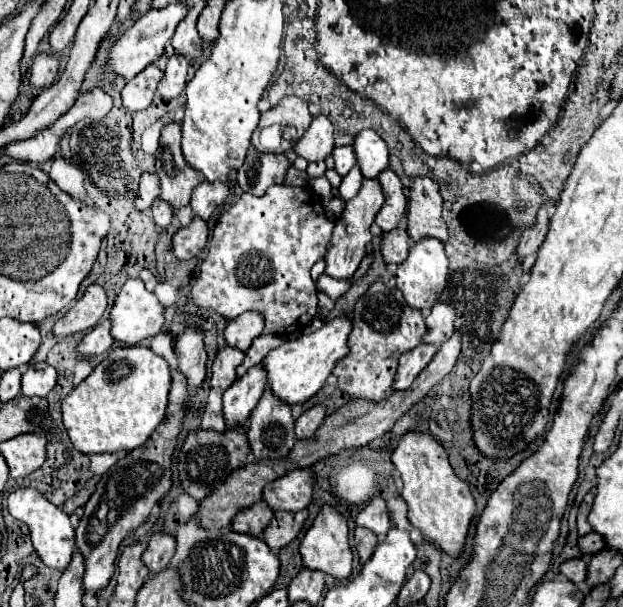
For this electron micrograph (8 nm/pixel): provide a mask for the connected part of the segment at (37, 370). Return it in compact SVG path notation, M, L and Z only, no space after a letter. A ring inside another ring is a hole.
M32 363L22 375L22 393L28 397L46 397L56 385L56 369L46 363Z

